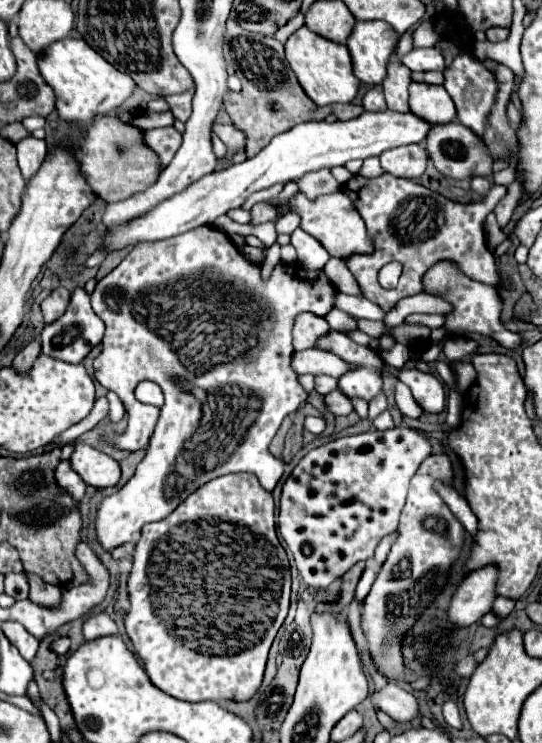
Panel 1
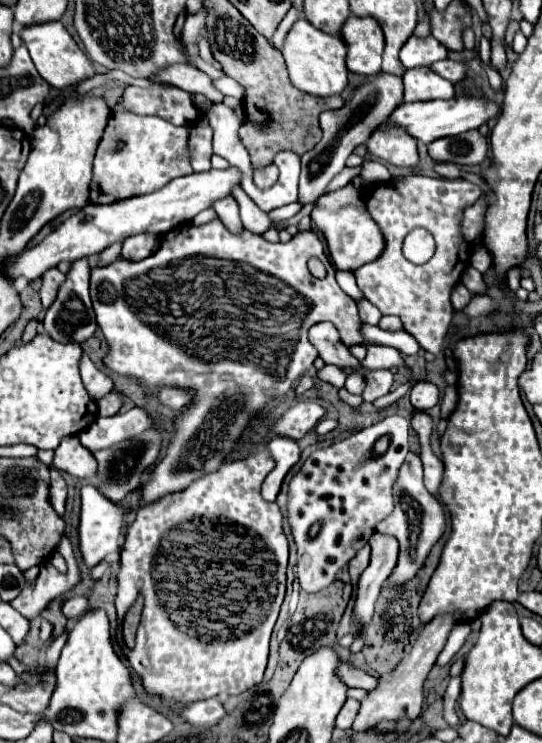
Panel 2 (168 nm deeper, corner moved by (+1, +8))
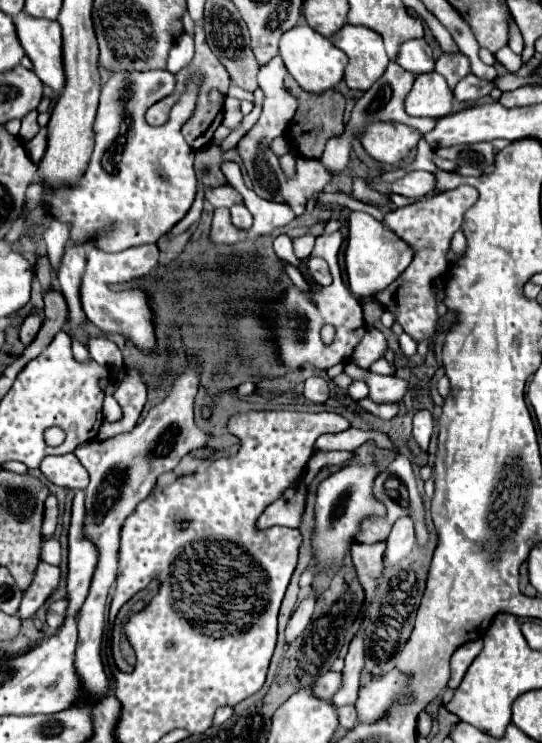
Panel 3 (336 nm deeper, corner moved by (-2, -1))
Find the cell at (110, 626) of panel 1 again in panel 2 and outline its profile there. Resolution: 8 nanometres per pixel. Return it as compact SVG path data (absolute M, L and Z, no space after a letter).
M71 597L65 605L63 605L63 613L67 619L81 619L87 611L89 611L89 601L85 597Z

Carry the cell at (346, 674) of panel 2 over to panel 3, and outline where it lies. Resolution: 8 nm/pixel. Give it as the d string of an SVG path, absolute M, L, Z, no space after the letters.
M326 672L324 676L320 676L314 682L312 694L316 694L316 698L320 698L320 700L328 700L340 688L340 680L342 680L340 672Z

